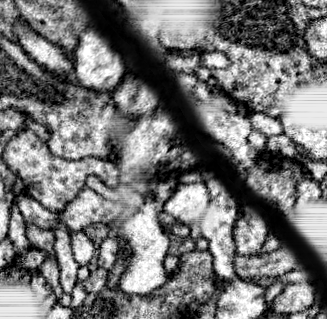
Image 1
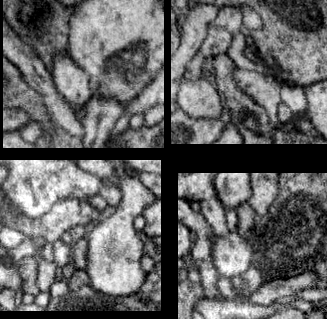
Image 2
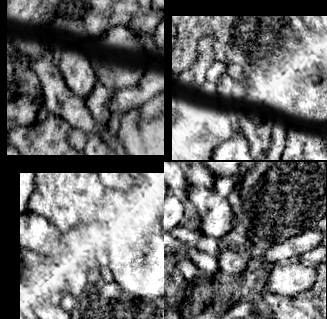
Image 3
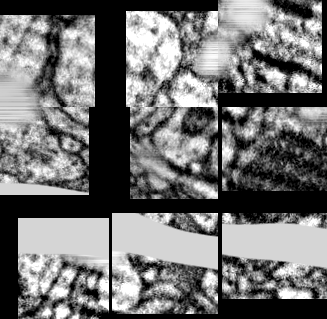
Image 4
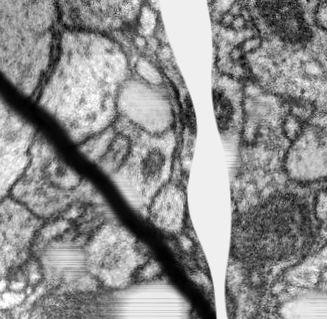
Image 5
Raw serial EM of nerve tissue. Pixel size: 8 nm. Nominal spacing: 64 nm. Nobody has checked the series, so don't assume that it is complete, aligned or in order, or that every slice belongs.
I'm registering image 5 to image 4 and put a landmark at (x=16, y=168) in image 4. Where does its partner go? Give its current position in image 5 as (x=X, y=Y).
(x=31, y=193)

